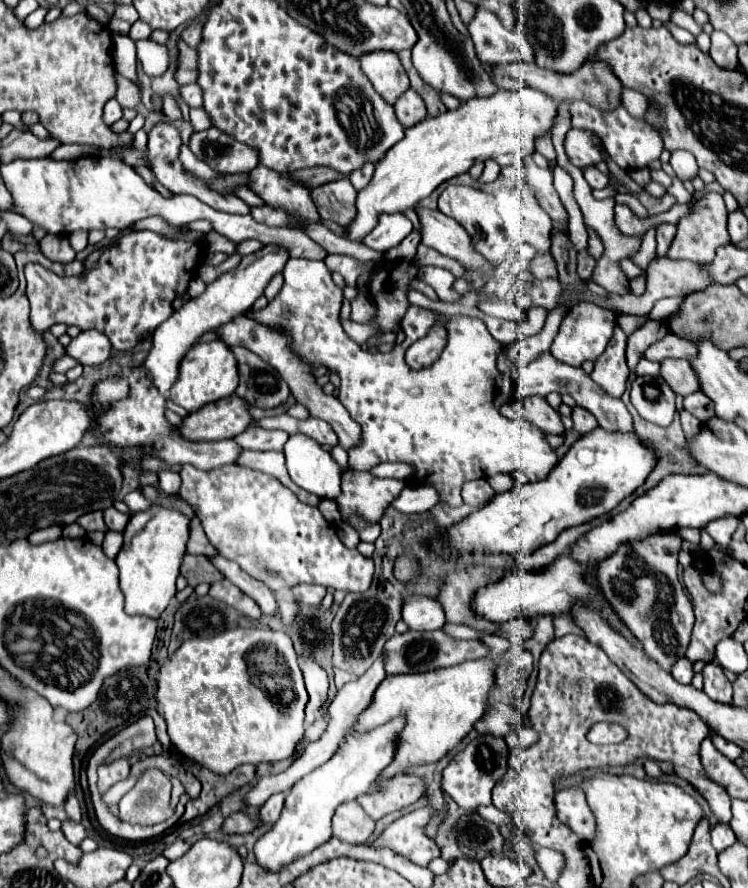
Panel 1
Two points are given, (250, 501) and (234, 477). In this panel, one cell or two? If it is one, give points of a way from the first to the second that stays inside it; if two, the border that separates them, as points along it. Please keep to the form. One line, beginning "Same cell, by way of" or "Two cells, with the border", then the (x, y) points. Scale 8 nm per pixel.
Same cell, by way of (238, 490)

